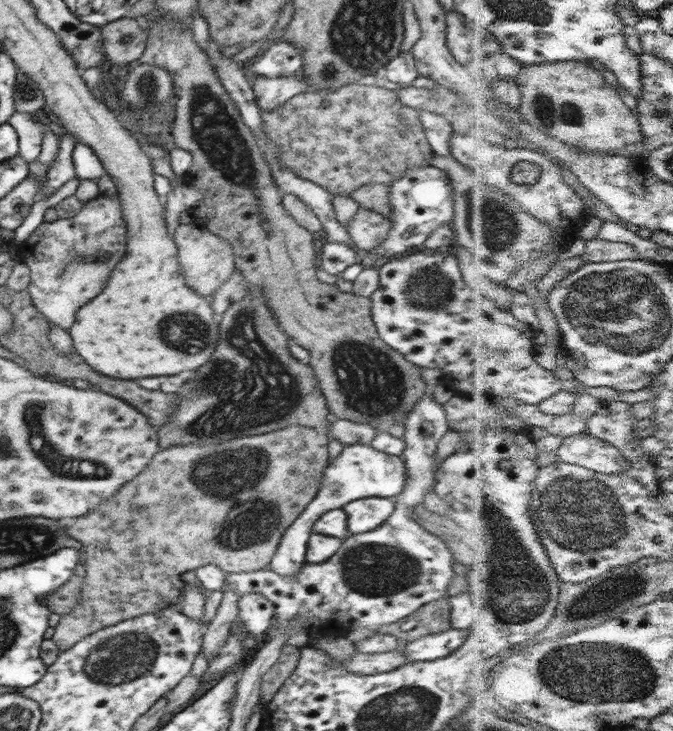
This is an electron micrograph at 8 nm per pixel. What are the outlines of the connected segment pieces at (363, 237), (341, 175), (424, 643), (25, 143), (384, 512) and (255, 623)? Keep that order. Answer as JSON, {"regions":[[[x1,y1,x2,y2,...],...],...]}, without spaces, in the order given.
{"regions":[[[360,209,346,228,357,249,370,251,387,238,391,222,377,212]],[[371,83,340,86,340,89,332,92,322,90,319,93,301,93,274,110,260,111,264,133,279,152,279,162,300,178,325,188,331,196,348,196,348,192,354,192,364,184,390,185,411,167,430,165,434,155,421,125,418,109,401,105,395,92,377,88]],[[451,628,446,632,425,635,416,639,402,649,412,661,430,661,444,658,466,643,467,629]],[[18,112,8,119,10,124,18,134,19,155,29,164,37,160,40,154,40,147,44,139,44,125,47,120,40,114,38,121,28,112]],[[376,496,360,498,345,504,344,512,348,515,347,525,350,535,366,533,378,528,394,512,395,502]],[[244,593,238,602,238,618,249,630,250,636,258,636,274,626,275,607,262,593]]]}

